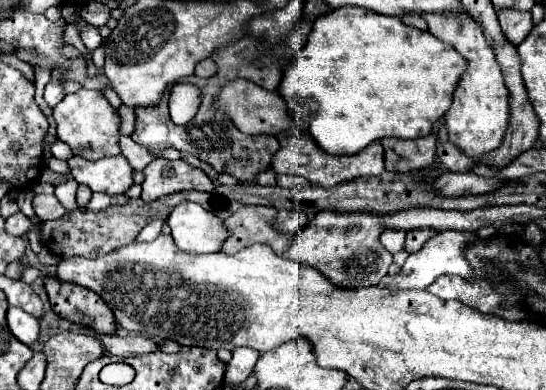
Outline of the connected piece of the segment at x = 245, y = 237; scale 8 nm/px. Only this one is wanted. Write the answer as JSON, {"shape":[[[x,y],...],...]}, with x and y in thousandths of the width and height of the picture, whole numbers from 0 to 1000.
{"shape":[[[449,528],[430,544],[427,559],[412,564],[412,579],[423,590],[423,610],[416,610],[405,641],[434,651],[460,626],[493,626],[507,651],[522,651],[537,605],[504,585],[504,554],[507,538],[493,528]]]}

